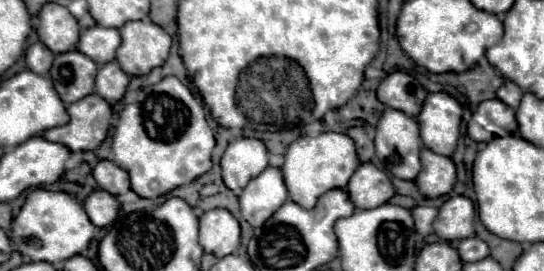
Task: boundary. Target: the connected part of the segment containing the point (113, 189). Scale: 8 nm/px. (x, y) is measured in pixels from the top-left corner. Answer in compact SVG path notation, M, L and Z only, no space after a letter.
M100 160L94 168L94 180L98 182L98 186L114 196L118 194L126 194L130 190L130 180L128 180L128 174L118 168L114 162L110 160Z

